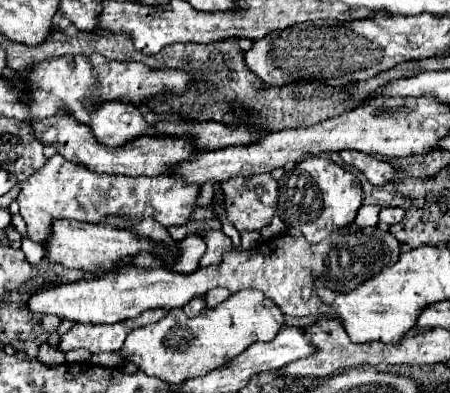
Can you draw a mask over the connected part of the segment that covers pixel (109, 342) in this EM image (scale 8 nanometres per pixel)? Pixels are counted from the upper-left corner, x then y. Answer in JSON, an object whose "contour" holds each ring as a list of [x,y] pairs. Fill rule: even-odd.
{"contour":[[[158,308],[158,310],[146,310],[132,320],[122,320],[122,324],[90,324],[90,326],[74,324],[74,328],[70,328],[66,334],[60,336],[58,350],[70,352],[84,348],[88,352],[116,352],[122,348],[128,332],[132,332],[134,328],[154,324],[164,316],[166,310]]]}

